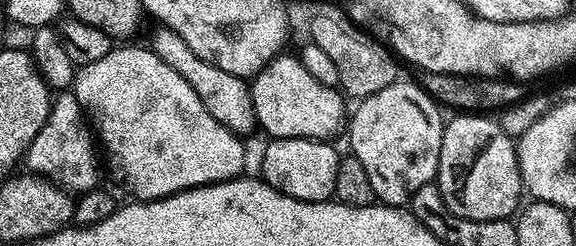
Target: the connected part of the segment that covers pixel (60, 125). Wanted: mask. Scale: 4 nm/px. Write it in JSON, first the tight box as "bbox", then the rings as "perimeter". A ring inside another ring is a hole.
{"bbox":[25,91,100,194],"perimeter":[[[64,91],[60,96],[63,97],[60,100],[58,97],[54,101],[51,114],[47,118],[47,125],[27,147],[25,164],[31,167],[28,169],[32,173],[46,176],[51,183],[58,184],[60,188],[72,194],[82,194],[100,183],[99,164],[95,161],[97,144],[74,91]]]}

